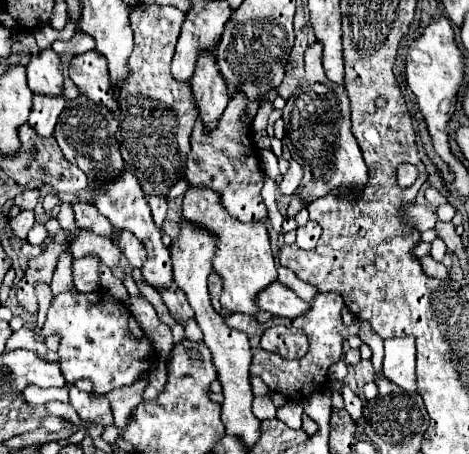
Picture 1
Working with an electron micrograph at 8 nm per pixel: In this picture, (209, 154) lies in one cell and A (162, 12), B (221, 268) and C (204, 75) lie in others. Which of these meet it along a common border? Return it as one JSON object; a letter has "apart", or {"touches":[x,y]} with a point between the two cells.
{"A":{"touches":[184,164]},"B":{"touches":[224,205]},"C":{"touches":[217,120]}}

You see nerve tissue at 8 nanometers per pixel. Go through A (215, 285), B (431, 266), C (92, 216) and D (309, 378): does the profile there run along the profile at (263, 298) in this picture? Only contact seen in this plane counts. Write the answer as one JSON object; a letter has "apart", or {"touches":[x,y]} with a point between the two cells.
{"A":"apart","B":"apart","C":"apart","D":{"touches":[294,317]}}

